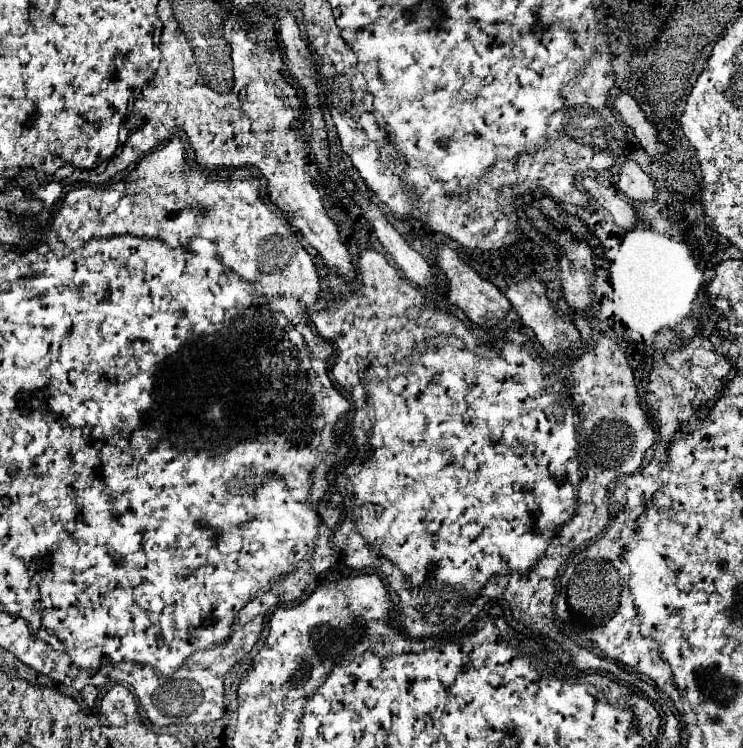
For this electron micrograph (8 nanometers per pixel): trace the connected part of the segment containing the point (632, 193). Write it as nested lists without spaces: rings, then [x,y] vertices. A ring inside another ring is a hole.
[[[623,161],[619,169],[617,187],[631,199],[637,201],[649,201],[655,199],[655,187],[653,181],[641,171],[641,167],[635,161]]]

